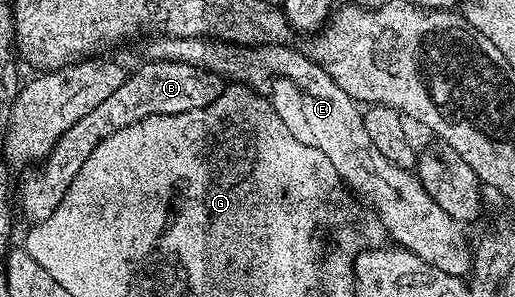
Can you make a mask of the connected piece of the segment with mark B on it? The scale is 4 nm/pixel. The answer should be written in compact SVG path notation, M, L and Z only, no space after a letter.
M147 60L139 63L135 72L127 75L124 86L104 98L96 110L84 114L72 130L68 130L56 142L56 146L46 155L46 159L27 167L21 173L22 185L16 188L16 204L22 207L22 212L31 220L31 225L37 226L56 210L60 204L60 198L68 194L68 186L72 186L72 178L80 174L80 166L88 162L88 154L104 142L116 130L124 130L144 118L153 116L171 116L172 114L184 114L192 110L208 108L216 98L220 98L224 91L223 77L214 72L204 70L200 66L194 66L188 62L168 62L167 60Z

